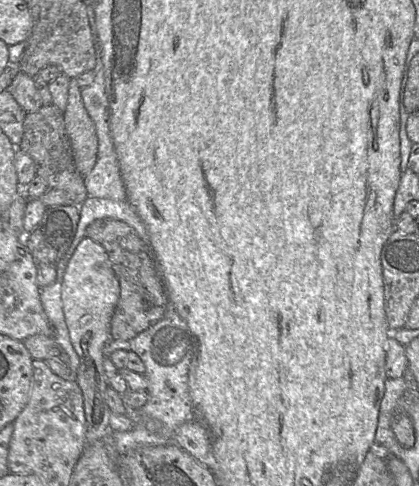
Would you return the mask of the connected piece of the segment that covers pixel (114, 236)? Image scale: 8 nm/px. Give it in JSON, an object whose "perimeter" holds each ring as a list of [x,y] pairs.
{"perimeter":[[[136,211],[132,217],[134,224],[120,219],[99,219],[86,228],[85,236],[99,243],[107,252],[112,269],[119,281],[120,296],[110,322],[111,339],[127,341],[162,319],[169,309],[166,291],[158,270],[147,228]]]}

